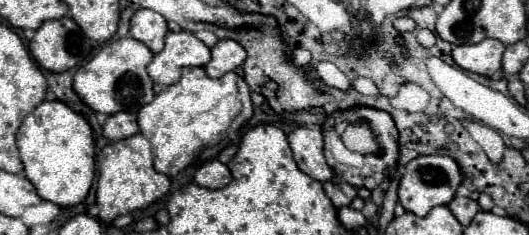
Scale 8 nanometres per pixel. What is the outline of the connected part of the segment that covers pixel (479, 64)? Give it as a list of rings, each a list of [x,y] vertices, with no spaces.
[[[485,38],[479,44],[457,46],[453,50],[453,60],[459,68],[467,72],[477,72],[481,76],[493,76],[503,70],[505,44],[495,38]]]

